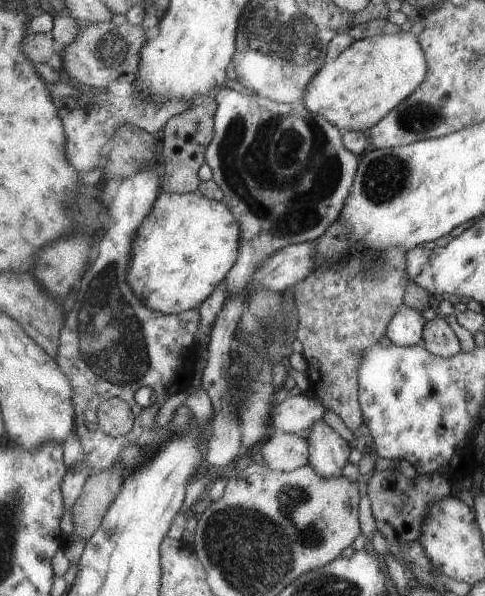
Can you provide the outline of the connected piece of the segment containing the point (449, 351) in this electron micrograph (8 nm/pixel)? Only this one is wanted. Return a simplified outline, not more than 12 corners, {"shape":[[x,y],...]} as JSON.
{"shape":[[440,316],[427,321],[422,343],[447,359],[462,352],[460,336]]}

